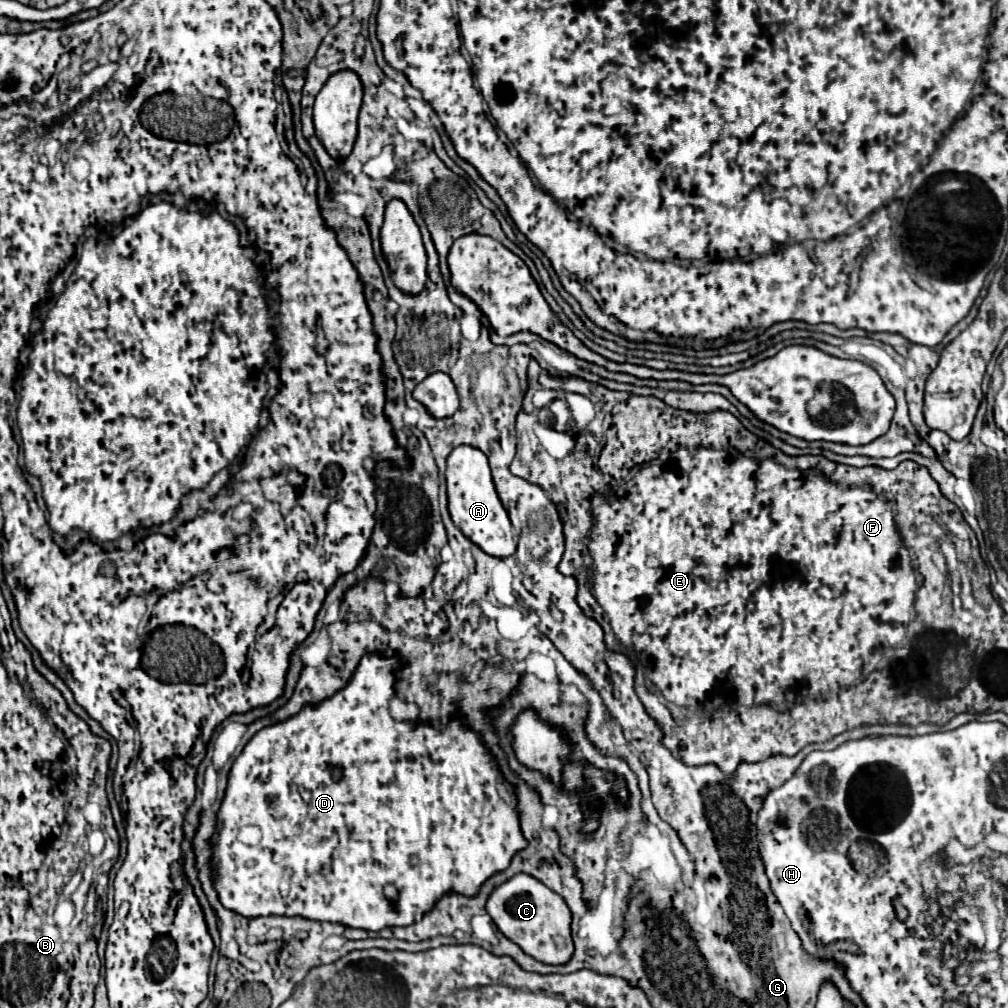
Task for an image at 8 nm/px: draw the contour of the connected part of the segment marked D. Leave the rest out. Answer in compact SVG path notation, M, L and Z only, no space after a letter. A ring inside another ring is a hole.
M367 653L361 657L355 673L347 681L347 685L337 691L335 695L323 699L321 703L309 703L293 717L273 723L269 727L263 727L257 731L251 741L243 747L241 755L233 761L233 767L229 771L229 781L225 789L225 797L221 801L221 807L217 811L217 825L215 835L211 837L211 847L215 853L211 853L211 859L215 863L215 875L213 885L219 893L219 901L225 909L235 911L247 919L255 917L269 917L269 915L285 915L285 917L305 917L311 921L329 921L329 923L341 923L347 927L359 927L381 931L385 927L403 927L411 925L413 921L421 921L421 915L429 913L433 905L447 893L459 893L459 895L477 895L481 885L495 873L505 871L521 849L527 847L527 839L521 831L519 823L519 811L517 811L517 795L509 781L503 779L497 761L493 759L491 751L481 741L481 735L475 733L469 725L465 725L465 715L455 713L447 721L447 725L433 725L429 721L395 721L389 715L389 701L395 697L395 683L397 683L397 671L401 669L401 657L393 653L391 657L385 657L383 653ZM245 825L255 825L261 829L261 841L251 847L241 841L237 841L237 831ZM417 855L421 865L413 867L409 863L409 857ZM387 883L393 883L399 891L399 897L395 903L389 903L389 899L383 895L383 887ZM369 907L369 917L365 917L361 927L361 911Z

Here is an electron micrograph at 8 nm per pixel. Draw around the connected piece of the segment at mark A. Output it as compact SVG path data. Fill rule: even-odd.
M455 447L447 457L447 497L449 497L449 513L453 523L469 537L477 547L481 547L487 555L493 557L509 557L517 549L517 541L513 535L513 527L507 511L503 509L493 479L487 457L475 447Z

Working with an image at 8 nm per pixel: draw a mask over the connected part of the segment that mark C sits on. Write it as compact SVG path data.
M515 875L493 891L487 903L497 929L513 943L517 943L529 957L547 965L565 965L571 961L575 945L571 937L571 911L561 895L545 887L531 875Z

